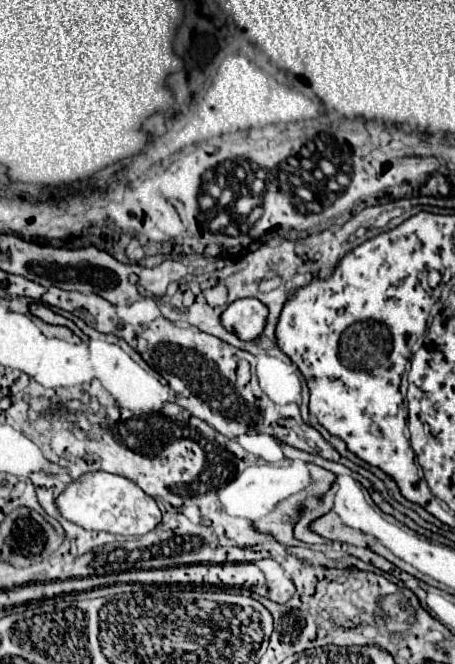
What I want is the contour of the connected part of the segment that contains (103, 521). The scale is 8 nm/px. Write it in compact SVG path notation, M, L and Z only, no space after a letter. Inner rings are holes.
M109 472L83 474L57 498L57 506L73 524L79 524L87 530L105 530L123 536L147 534L161 522L161 510L149 494L145 494L133 480Z

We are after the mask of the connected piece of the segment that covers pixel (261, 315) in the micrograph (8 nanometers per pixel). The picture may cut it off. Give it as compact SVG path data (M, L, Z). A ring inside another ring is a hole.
M243 298L229 304L221 320L223 320L223 326L229 332L233 332L237 338L251 342L261 336L267 322L267 314L269 310L263 302L259 302L257 298Z

